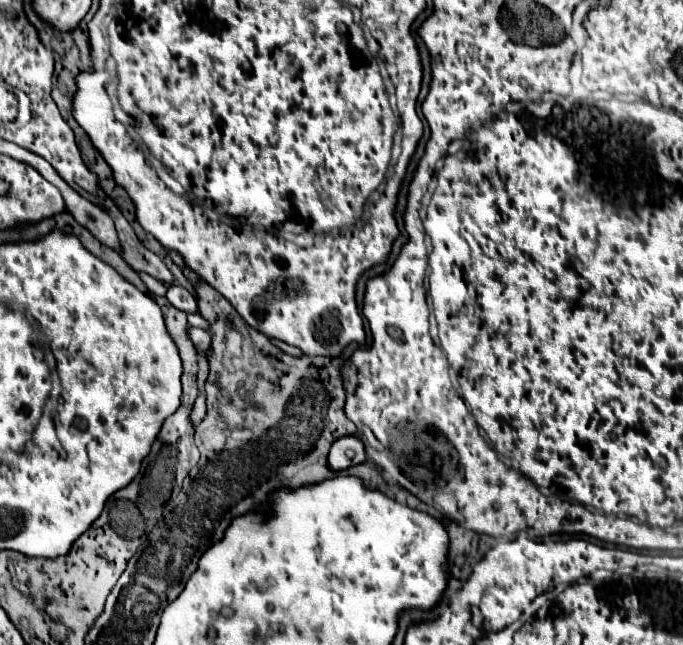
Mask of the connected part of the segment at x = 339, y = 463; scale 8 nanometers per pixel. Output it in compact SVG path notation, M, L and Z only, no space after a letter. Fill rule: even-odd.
M343 436L335 440L329 452L329 464L333 470L345 470L349 466L361 464L367 460L365 446L357 436Z

